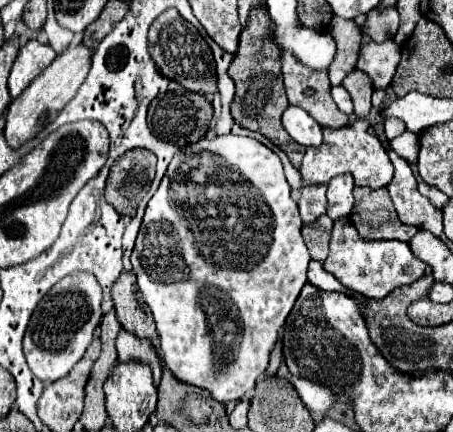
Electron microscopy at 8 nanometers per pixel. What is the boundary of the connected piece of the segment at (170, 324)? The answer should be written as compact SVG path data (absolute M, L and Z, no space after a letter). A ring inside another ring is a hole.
M241 135L205 137L183 147L169 163L157 193L147 205L131 253L137 285L157 323L161 359L167 369L179 381L205 389L219 403L249 395L259 375L265 373L271 349L277 345L285 319L307 283L309 261L301 237L299 209L291 199L291 187L277 153L261 141ZM183 167L193 167L187 177Z

